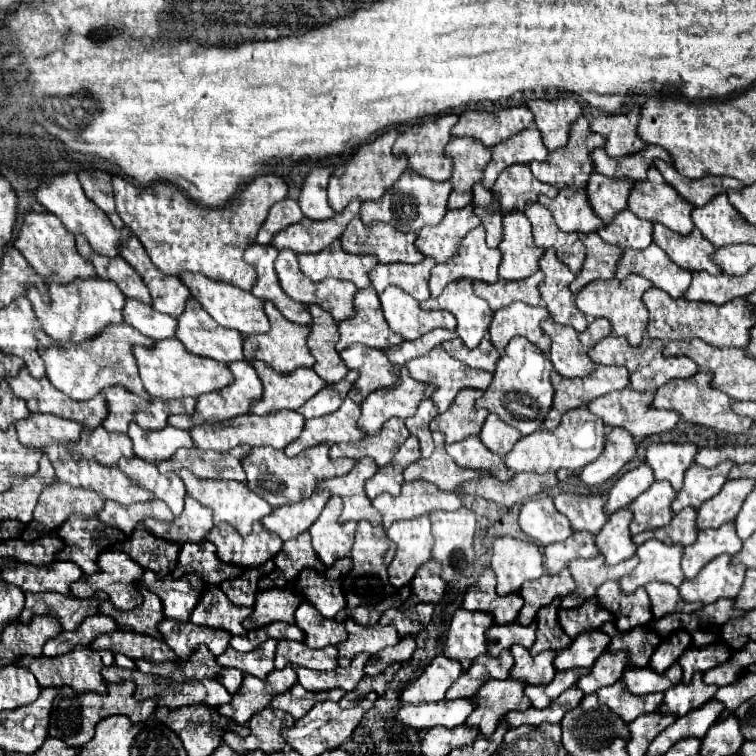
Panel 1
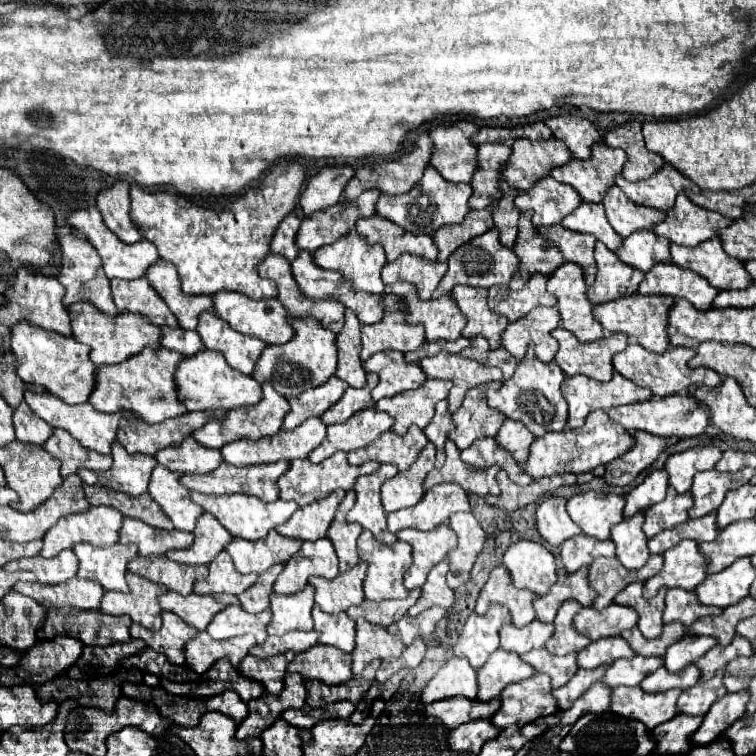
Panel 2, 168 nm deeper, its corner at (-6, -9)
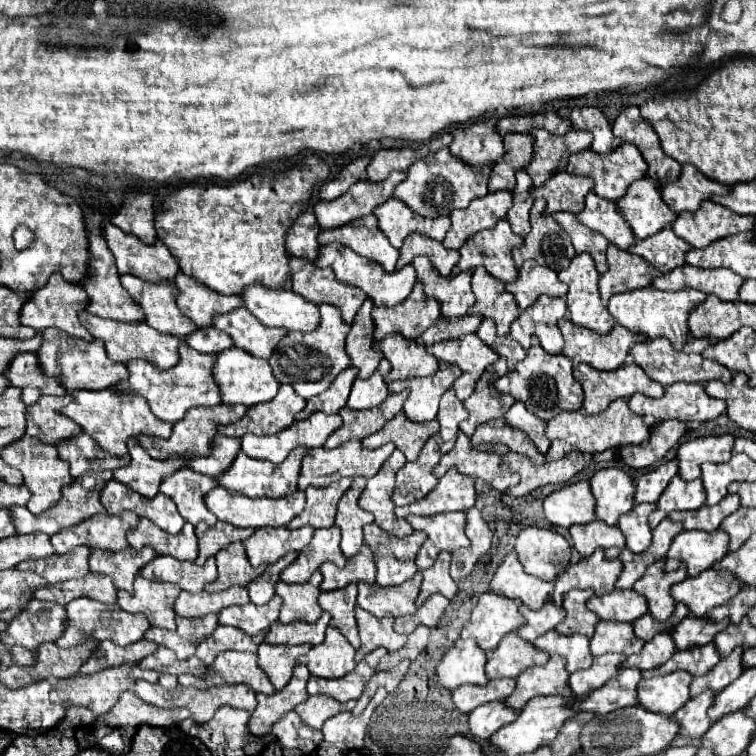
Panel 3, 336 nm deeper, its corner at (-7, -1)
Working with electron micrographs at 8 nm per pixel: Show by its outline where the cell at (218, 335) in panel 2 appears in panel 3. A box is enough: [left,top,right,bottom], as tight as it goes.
[213,307,287,359]

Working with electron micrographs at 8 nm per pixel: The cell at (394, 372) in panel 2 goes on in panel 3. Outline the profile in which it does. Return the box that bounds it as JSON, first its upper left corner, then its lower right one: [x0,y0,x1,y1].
[375,335,439,383]

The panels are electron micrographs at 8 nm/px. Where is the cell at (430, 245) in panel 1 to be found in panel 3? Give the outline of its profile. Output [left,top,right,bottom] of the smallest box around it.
[443,191,513,249]

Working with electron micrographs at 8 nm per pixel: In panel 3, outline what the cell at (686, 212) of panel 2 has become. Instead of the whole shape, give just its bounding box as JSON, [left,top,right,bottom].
[671,201,753,247]

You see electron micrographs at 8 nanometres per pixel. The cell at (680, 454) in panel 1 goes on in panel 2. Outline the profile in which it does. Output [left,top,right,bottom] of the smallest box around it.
[666,445,722,493]

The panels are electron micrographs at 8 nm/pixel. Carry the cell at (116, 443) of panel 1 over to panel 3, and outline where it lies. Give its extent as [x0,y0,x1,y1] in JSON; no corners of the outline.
[113,439,185,497]

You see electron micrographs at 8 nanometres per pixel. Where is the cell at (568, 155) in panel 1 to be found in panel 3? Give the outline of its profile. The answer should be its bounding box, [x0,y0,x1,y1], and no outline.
[565,143,647,201]

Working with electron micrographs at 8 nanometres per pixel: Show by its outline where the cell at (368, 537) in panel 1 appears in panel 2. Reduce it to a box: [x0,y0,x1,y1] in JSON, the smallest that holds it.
[358,531,412,601]

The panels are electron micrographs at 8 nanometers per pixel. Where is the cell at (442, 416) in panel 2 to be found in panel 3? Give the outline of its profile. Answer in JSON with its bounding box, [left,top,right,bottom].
[437,389,467,453]

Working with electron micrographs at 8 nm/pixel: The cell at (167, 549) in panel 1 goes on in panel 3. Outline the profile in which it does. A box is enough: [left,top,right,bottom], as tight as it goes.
[139,555,217,591]

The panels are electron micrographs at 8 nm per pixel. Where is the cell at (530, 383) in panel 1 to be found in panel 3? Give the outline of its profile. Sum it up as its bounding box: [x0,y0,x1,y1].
[495,337,583,421]

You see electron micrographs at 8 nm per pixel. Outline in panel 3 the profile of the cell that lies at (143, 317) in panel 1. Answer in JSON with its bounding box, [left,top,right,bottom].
[185,327,233,355]

